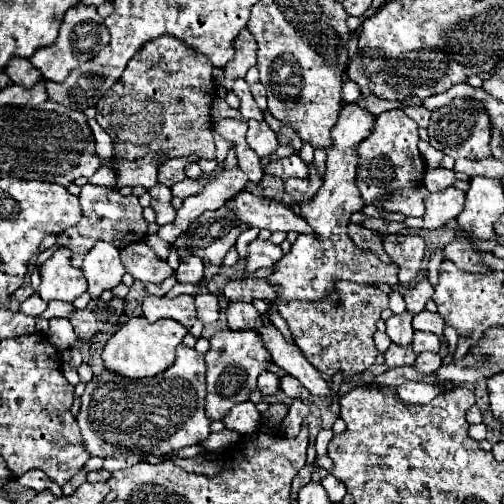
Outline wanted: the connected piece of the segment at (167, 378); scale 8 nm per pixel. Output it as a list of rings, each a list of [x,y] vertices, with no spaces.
[[[180,344],[176,348],[176,362],[164,374],[154,376],[150,380],[130,380],[108,370],[94,376],[86,384],[86,390],[82,394],[82,406],[76,416],[84,440],[84,448],[90,452],[90,456],[100,456],[100,458],[116,456],[116,452],[136,454],[138,458],[144,458],[148,454],[164,456],[184,446],[204,442],[212,432],[210,430],[212,420],[204,412],[204,402],[206,402],[204,372],[206,372],[204,356],[194,348],[186,348],[184,344]]]

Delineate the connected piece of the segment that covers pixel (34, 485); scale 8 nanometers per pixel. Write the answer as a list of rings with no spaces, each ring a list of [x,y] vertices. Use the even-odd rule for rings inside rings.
[[[28,470],[26,474],[22,474],[22,476],[18,478],[18,482],[20,482],[22,486],[26,486],[26,488],[36,490],[36,492],[50,490],[54,496],[62,496],[62,488],[60,488],[56,482],[52,482],[42,470]]]

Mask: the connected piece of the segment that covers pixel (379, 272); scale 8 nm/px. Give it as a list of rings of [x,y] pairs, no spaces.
[[[350,104],[346,110],[340,112],[340,118],[332,128],[334,144],[328,148],[324,184],[310,200],[306,200],[306,204],[300,204],[300,216],[310,222],[310,226],[314,228],[314,234],[312,236],[300,234],[292,244],[290,252],[284,254],[282,260],[278,260],[278,264],[274,266],[274,272],[268,276],[270,284],[274,284],[274,292],[278,292],[278,300],[318,302],[318,300],[330,298],[332,304],[338,304],[336,282],[340,280],[356,282],[362,286],[398,284],[398,266],[394,262],[388,262],[388,264],[380,262],[372,252],[358,248],[346,234],[350,216],[356,210],[364,208],[360,192],[354,184],[356,164],[358,164],[356,146],[372,130],[374,120],[376,118],[370,112],[362,110],[358,104]]]

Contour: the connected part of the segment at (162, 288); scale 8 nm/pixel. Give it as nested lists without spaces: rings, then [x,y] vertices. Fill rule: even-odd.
[[[170,276],[170,278],[166,278],[162,284],[144,284],[144,286],[146,286],[146,290],[148,290],[150,294],[154,294],[154,296],[164,296],[172,286],[176,286],[176,278]]]

